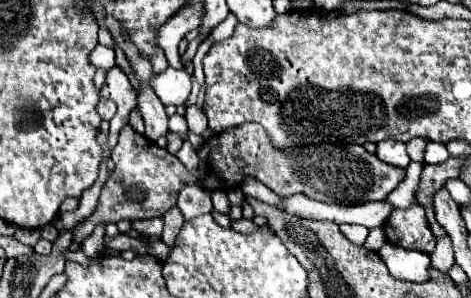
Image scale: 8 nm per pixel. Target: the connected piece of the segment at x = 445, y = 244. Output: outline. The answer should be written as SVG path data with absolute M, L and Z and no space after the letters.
M449 236L445 238L437 238L437 248L431 252L431 266L443 274L447 274L453 264L455 264L455 258L453 258L453 246L451 246L451 240Z

